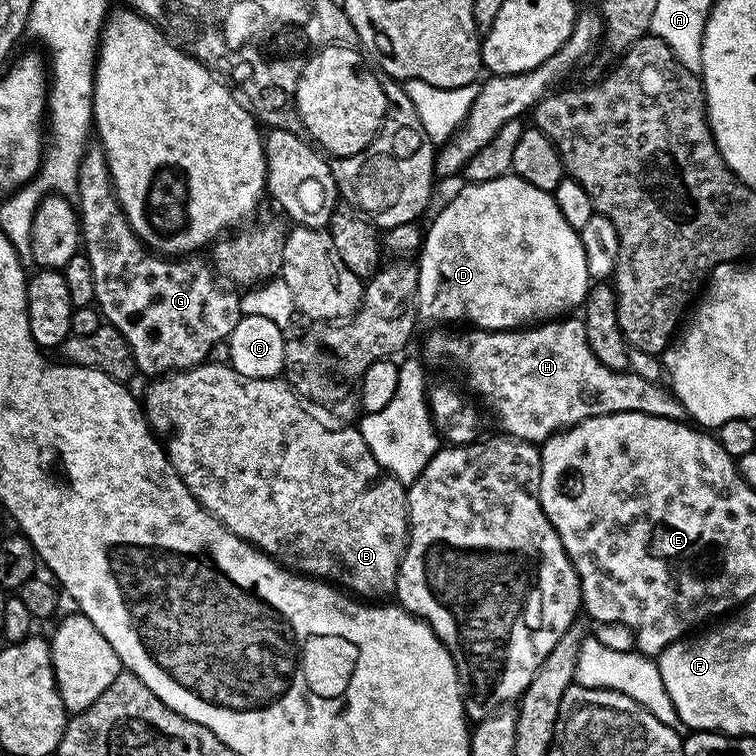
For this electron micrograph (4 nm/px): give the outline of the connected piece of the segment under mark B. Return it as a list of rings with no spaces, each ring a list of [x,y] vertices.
[[[207,362],[197,364],[194,368],[185,368],[183,372],[170,372],[159,378],[153,379],[152,384],[148,388],[148,393],[142,396],[142,407],[144,415],[148,418],[148,427],[152,429],[153,433],[157,437],[165,438],[168,436],[168,444],[166,440],[166,455],[168,461],[172,463],[172,469],[180,475],[180,481],[187,486],[190,490],[190,494],[198,501],[202,507],[207,510],[211,516],[216,516],[222,523],[229,528],[236,536],[239,536],[241,540],[247,542],[251,547],[261,551],[266,556],[272,557],[277,564],[293,571],[301,573],[309,578],[315,578],[318,580],[326,580],[329,582],[335,582],[341,589],[347,590],[349,593],[355,594],[360,598],[388,598],[395,593],[396,590],[396,576],[400,572],[400,560],[404,557],[404,549],[408,546],[408,494],[405,485],[401,484],[399,480],[396,480],[391,474],[381,468],[379,462],[375,460],[374,454],[371,452],[369,446],[363,441],[363,436],[360,433],[359,427],[356,426],[336,426],[340,428],[327,428],[318,417],[315,416],[315,411],[309,410],[306,407],[305,401],[301,400],[297,396],[292,387],[288,385],[287,380],[283,378],[277,378],[274,380],[263,380],[262,378],[246,378],[242,374],[238,374],[235,370],[227,364],[214,365]]]

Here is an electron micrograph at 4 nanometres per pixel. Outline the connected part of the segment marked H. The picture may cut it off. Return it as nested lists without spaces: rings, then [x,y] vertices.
[[[557,318],[547,322],[537,323],[535,326],[525,327],[523,330],[509,330],[507,332],[485,332],[483,330],[464,330],[468,332],[432,332],[424,340],[424,352],[432,360],[441,360],[444,364],[453,364],[453,366],[468,379],[469,386],[492,407],[492,412],[496,415],[496,424],[504,431],[501,433],[503,433],[505,437],[514,440],[525,440],[537,446],[543,445],[544,441],[549,440],[554,433],[565,428],[572,428],[575,424],[581,424],[584,420],[589,420],[595,416],[618,414],[619,412],[641,412],[642,414],[661,416],[662,418],[670,418],[671,420],[685,419],[686,413],[684,407],[677,402],[675,396],[672,395],[667,387],[642,378],[637,372],[631,370],[615,372],[606,366],[602,366],[602,362],[598,362],[598,358],[594,358],[594,354],[590,350],[590,342],[588,341],[583,319],[568,319],[569,318]]]

